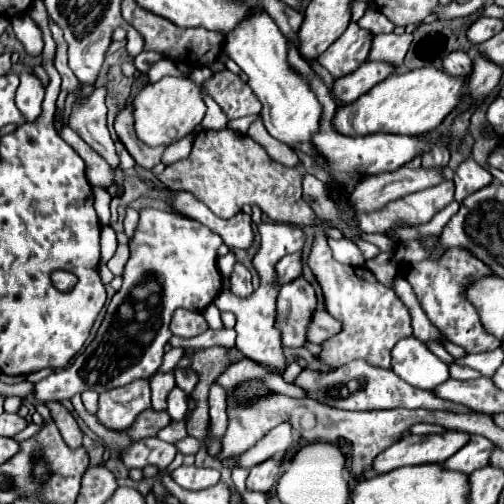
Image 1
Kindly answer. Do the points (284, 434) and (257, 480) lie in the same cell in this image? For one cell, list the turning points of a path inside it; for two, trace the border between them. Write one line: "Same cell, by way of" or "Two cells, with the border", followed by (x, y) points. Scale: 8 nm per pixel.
Two cells, with the border (249, 470), (253, 466), (272, 458), (274, 455), (278, 455), (278, 453), (286, 455)

